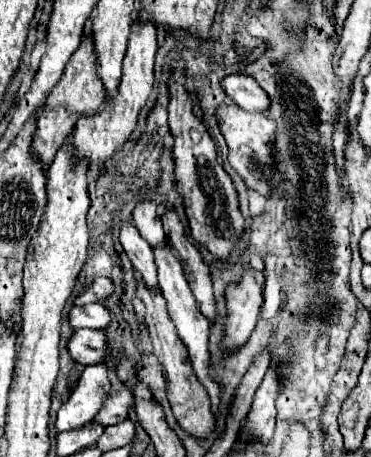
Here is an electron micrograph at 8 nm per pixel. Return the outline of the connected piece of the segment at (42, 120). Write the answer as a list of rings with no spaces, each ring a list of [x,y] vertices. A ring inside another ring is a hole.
[[[89,30],[89,32],[83,34],[81,44],[73,52],[73,56],[69,58],[61,80],[49,92],[49,96],[45,100],[45,106],[37,114],[37,132],[35,132],[35,140],[33,140],[33,154],[43,166],[47,166],[55,158],[55,154],[61,148],[63,140],[73,132],[73,126],[77,124],[77,118],[81,114],[99,110],[103,106],[105,88],[103,88],[101,78],[97,76],[95,62],[97,62],[97,52],[95,52],[93,36],[91,36],[91,30]]]

